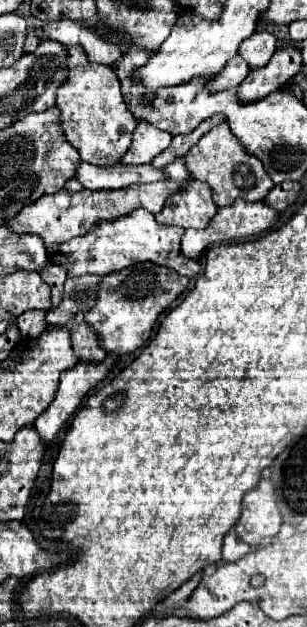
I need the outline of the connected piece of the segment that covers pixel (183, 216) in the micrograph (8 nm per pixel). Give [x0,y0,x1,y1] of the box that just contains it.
[157,181,217,229]

